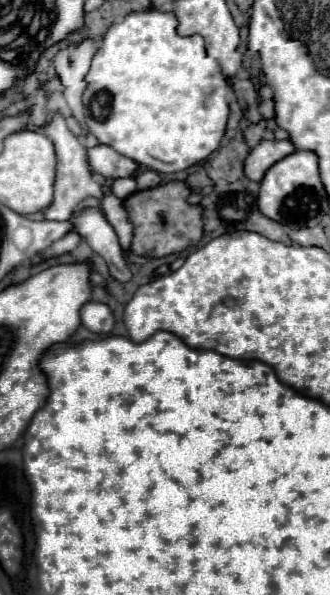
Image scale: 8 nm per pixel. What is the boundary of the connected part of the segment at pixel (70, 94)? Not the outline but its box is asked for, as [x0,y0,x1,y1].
[55,41,99,137]

